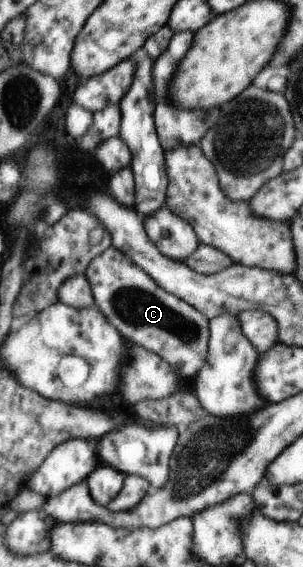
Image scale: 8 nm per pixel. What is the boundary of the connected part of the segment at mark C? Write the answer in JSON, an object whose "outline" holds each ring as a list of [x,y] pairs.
{"outline":[[[108,248],[90,263],[86,278],[95,296],[95,305],[128,341],[158,353],[180,377],[194,377],[204,365],[207,353],[208,319],[187,301],[170,295],[140,266],[128,261],[125,253]]]}

